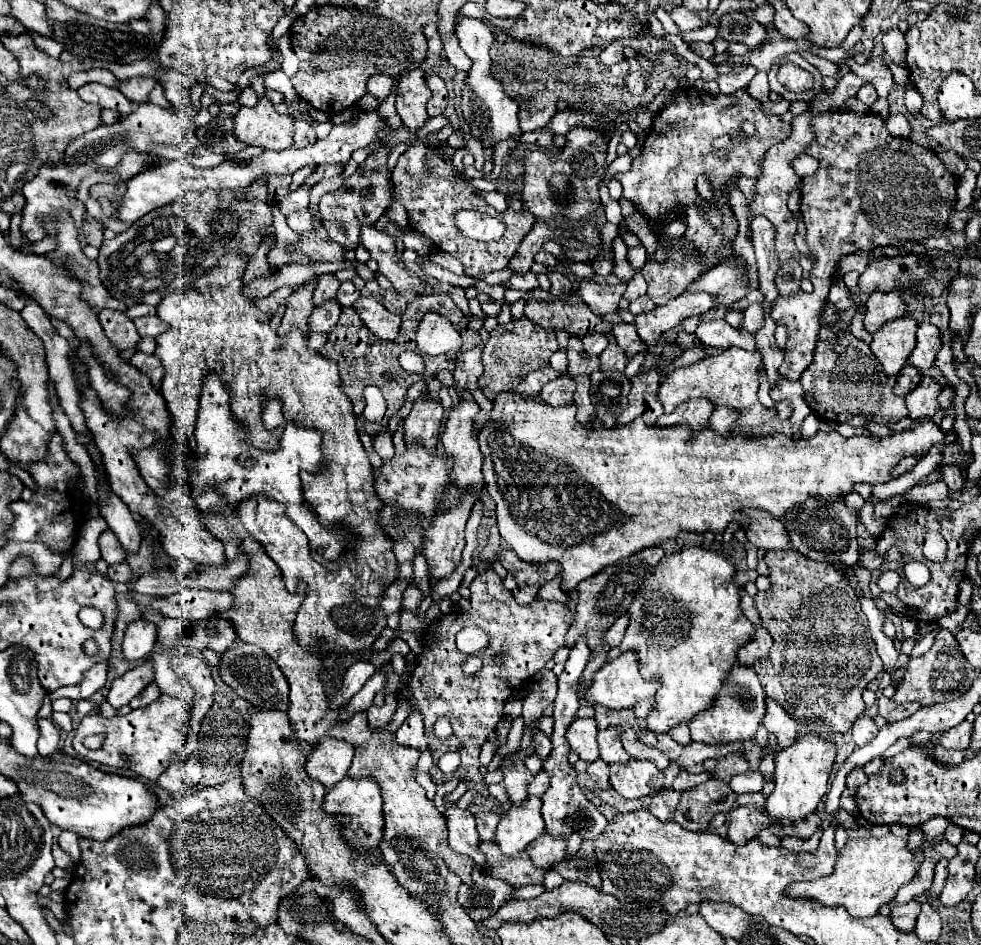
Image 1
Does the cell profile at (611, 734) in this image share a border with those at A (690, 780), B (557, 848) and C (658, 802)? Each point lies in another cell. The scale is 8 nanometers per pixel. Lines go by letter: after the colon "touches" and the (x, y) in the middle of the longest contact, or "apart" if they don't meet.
A: apart
B: apart
C: apart

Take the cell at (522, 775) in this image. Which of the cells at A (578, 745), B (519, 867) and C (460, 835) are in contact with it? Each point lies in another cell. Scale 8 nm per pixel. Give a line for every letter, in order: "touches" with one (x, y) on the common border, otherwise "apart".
A: apart
B: apart
C: apart

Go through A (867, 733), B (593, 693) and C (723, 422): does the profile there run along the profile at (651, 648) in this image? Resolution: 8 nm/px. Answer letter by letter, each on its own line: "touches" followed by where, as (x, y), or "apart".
A: apart
B: touches (640, 670)
C: apart

